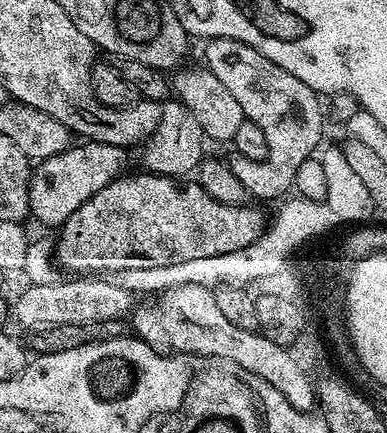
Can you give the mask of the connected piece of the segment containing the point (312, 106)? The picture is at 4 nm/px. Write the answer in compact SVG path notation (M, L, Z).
M216 36L205 40L204 46L204 66L228 88L232 97L236 97L247 120L260 125L268 140L268 157L264 161L252 161L234 153L228 159L229 167L255 200L281 200L287 194L285 191L295 186L294 178L300 165L311 159L323 142L324 107L322 103L318 104L319 92L304 85L300 77L294 77L288 69L282 69L276 61L270 61L264 53L244 41Z

